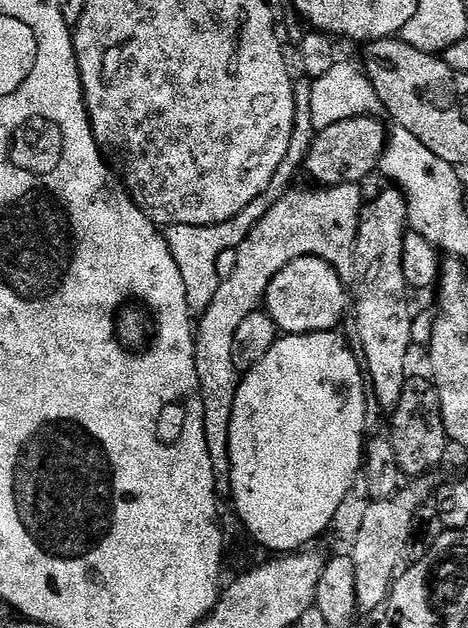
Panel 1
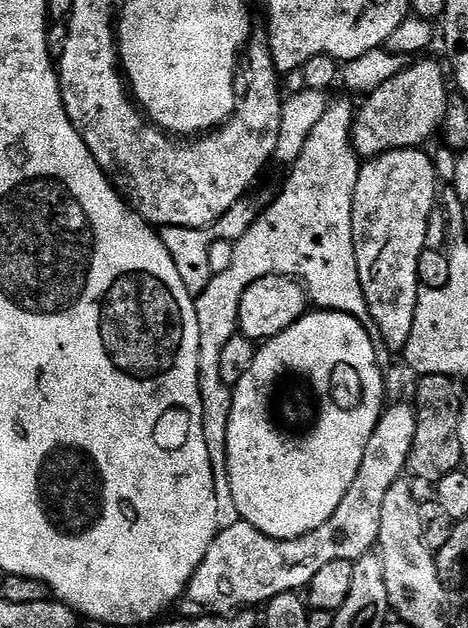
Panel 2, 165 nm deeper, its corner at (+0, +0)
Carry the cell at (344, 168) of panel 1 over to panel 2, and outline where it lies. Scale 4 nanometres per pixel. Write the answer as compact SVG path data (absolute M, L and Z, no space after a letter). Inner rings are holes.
M428 58L417 59L408 68L402 69L396 77L390 78L388 82L363 97L364 105L361 108L359 105L352 121L352 150L357 157L371 158L403 148L420 148L439 128L441 131L442 123L450 107L450 99L448 100L450 84L449 81L448 84L444 81L444 72L434 61L424 59Z

